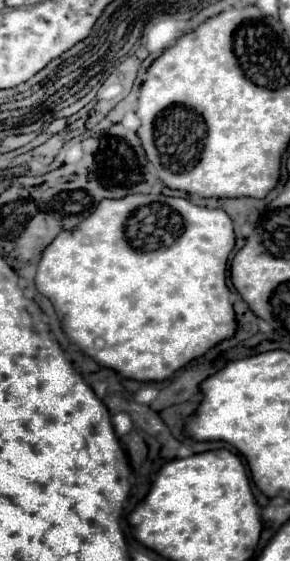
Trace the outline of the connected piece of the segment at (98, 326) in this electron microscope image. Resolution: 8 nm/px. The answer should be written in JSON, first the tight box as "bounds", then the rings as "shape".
{"bounds":[35,195,237,383],"shape":[[[127,195],[123,199],[103,199],[99,203],[99,207],[85,221],[81,221],[73,231],[61,231],[53,239],[53,243],[43,251],[43,257],[39,261],[39,269],[35,275],[35,285],[41,295],[47,295],[51,299],[63,331],[83,353],[93,357],[99,365],[115,369],[117,373],[125,375],[127,379],[161,383],[161,381],[169,379],[175,371],[185,367],[189,361],[205,355],[217,343],[231,339],[237,333],[237,317],[235,317],[233,305],[229,301],[231,291],[227,287],[227,277],[225,277],[227,259],[229,259],[229,253],[233,251],[233,247],[235,247],[233,221],[223,209],[197,207],[187,199],[165,197],[165,195]]]}

